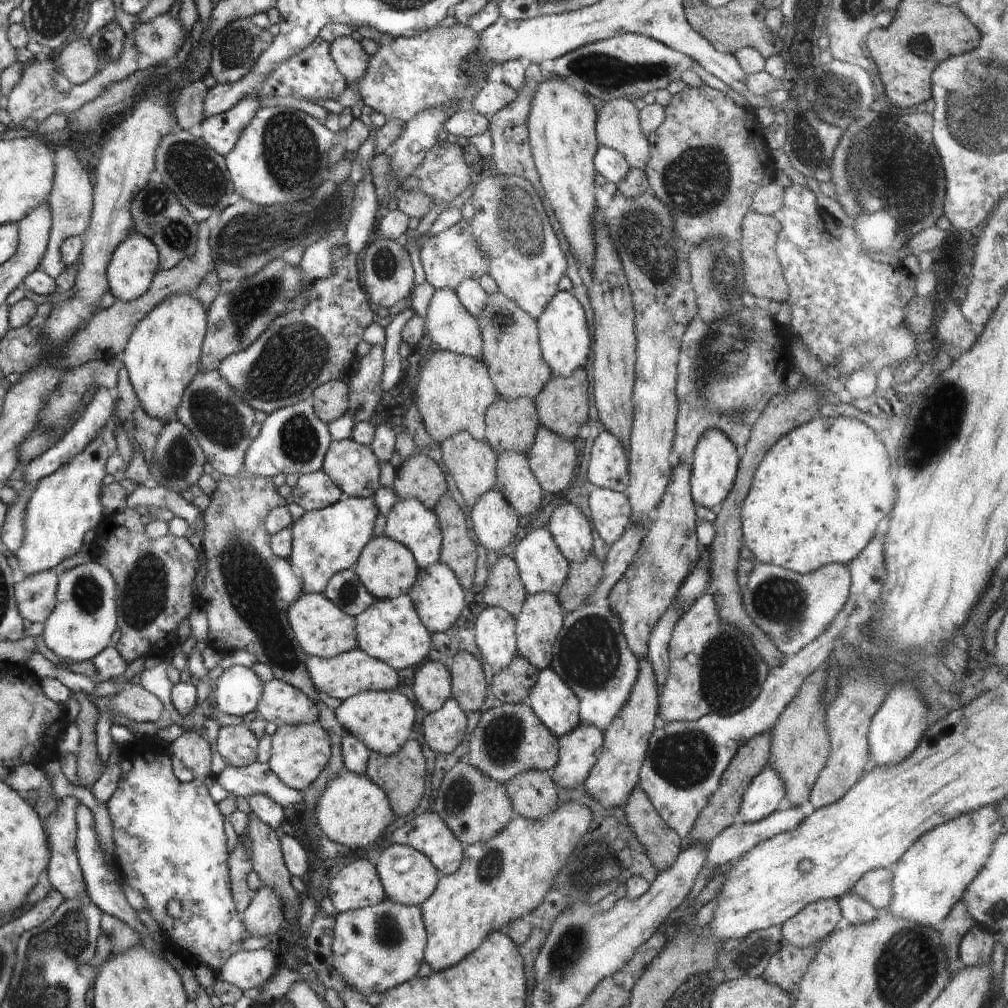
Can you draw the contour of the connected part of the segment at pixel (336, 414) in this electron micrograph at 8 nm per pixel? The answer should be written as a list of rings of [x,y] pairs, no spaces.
[[[330,380],[316,387],[311,396],[316,416],[326,424],[342,418],[348,411],[349,395],[350,388],[346,381]]]

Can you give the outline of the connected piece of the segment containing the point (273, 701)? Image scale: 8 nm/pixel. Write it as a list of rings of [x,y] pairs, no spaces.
[[[278,679],[264,683],[257,713],[278,727],[312,724],[319,720],[316,702],[295,686]]]

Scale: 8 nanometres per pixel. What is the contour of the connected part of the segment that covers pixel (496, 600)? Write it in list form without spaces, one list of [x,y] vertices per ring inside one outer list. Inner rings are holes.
[[[503,556],[491,566],[484,586],[483,601],[486,606],[501,608],[515,617],[520,614],[526,595],[513,558]]]

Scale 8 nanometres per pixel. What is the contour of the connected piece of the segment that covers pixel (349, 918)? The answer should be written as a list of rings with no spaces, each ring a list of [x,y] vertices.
[[[385,898],[374,906],[337,914],[332,936],[332,964],[348,988],[369,997],[374,992],[385,993],[412,980],[425,962],[426,944],[421,907],[396,904]]]

